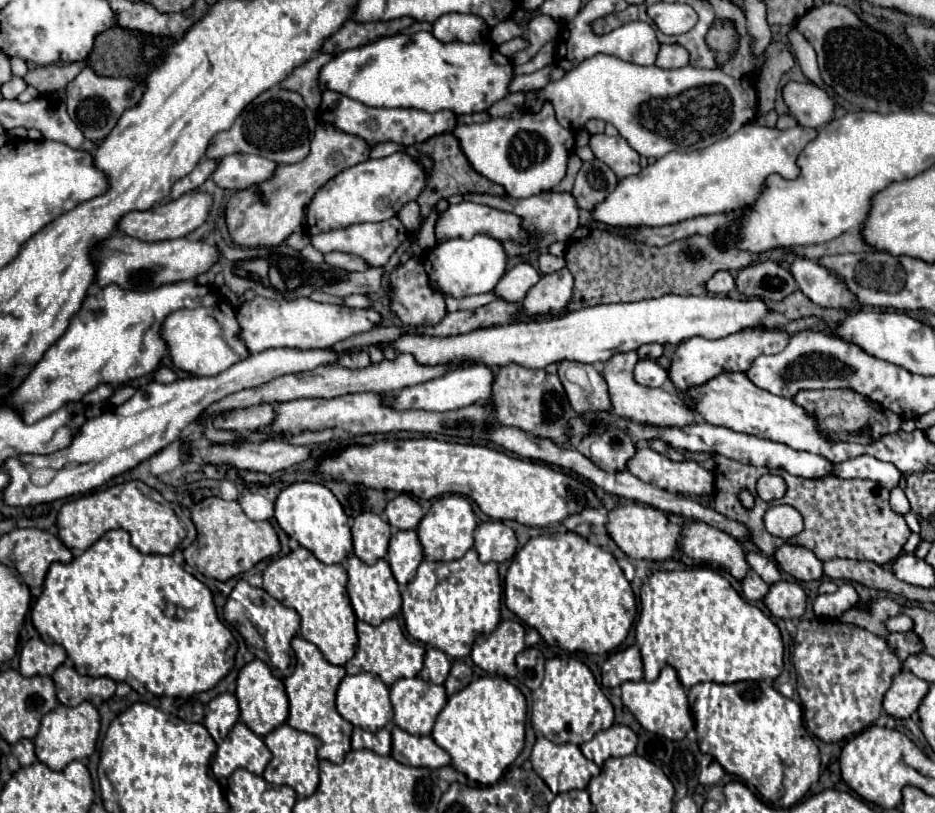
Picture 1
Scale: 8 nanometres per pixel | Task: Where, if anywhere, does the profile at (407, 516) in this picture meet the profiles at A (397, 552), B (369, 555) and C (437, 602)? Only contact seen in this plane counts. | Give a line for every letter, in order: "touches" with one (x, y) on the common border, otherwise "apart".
A: touches (403, 529)
B: touches (387, 522)
C: apart

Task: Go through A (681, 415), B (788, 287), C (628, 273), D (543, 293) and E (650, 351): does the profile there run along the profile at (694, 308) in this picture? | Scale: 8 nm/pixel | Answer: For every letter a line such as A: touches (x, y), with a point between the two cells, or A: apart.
A: touches (617, 353)
B: touches (756, 298)
C: touches (636, 301)
D: touches (551, 315)
E: touches (651, 342)

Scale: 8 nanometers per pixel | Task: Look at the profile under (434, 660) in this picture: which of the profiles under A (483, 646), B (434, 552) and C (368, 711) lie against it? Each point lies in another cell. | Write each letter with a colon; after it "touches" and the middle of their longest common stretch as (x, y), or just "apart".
A: apart
B: apart
C: apart

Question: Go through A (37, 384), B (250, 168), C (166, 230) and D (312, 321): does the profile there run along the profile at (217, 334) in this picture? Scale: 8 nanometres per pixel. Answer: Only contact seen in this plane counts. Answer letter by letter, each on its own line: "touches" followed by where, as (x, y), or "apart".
A: touches (167, 316)
B: apart
C: apart
D: touches (239, 335)

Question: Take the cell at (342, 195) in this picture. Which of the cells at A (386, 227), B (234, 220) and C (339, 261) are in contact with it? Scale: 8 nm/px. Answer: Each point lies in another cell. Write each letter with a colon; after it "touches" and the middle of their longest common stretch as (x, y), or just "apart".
A: touches (353, 224)
B: touches (324, 184)
C: apart

